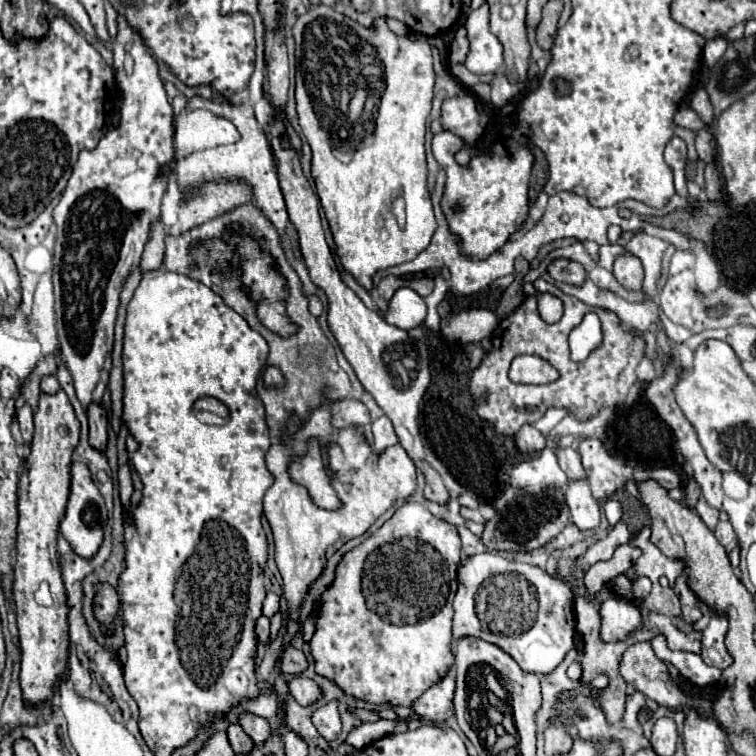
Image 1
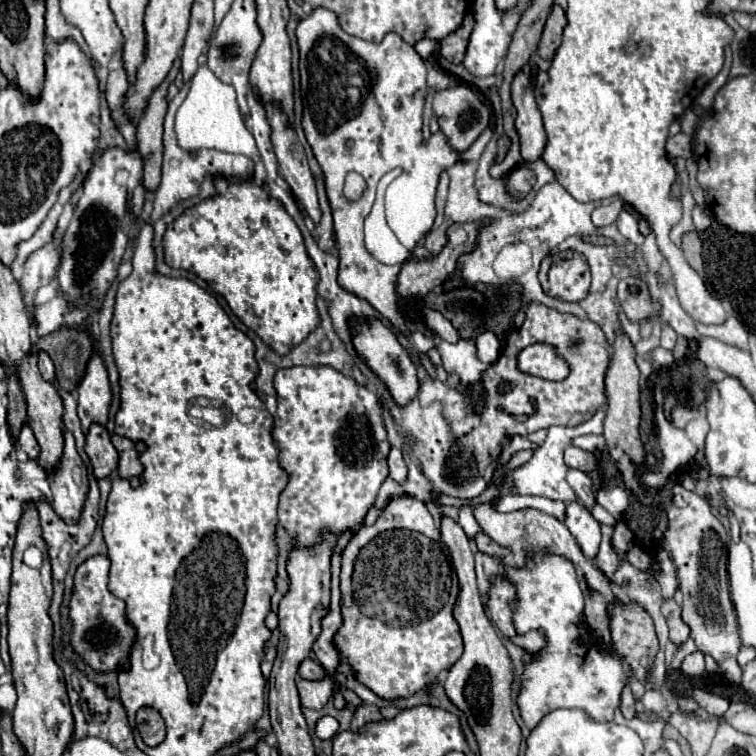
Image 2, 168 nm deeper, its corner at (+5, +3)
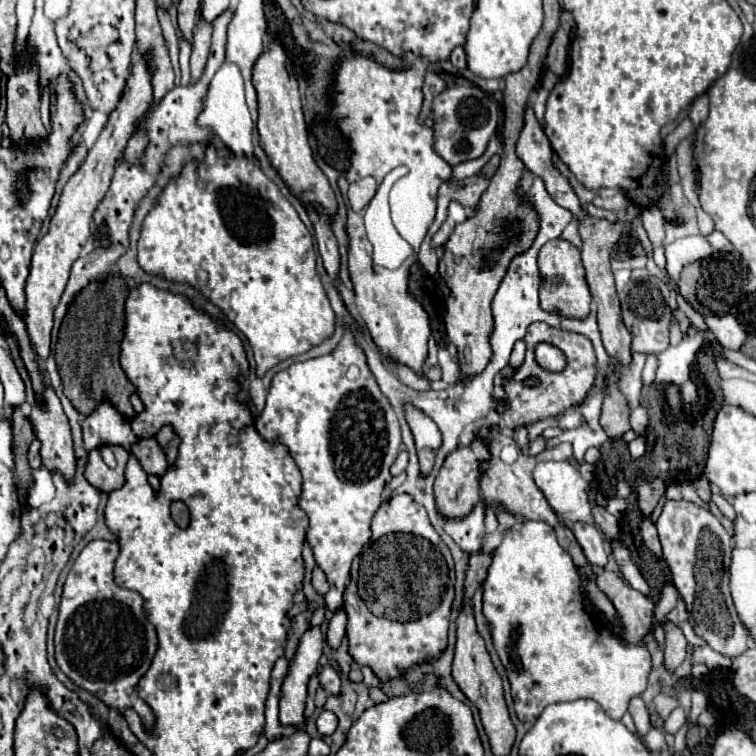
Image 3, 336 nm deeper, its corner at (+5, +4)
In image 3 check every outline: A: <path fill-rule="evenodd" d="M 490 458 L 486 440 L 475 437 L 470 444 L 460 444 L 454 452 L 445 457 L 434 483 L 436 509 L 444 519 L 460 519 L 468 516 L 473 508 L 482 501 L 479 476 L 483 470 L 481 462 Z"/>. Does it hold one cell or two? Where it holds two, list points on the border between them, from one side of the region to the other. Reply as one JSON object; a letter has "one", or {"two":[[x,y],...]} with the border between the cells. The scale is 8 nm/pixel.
{"A":"one"}

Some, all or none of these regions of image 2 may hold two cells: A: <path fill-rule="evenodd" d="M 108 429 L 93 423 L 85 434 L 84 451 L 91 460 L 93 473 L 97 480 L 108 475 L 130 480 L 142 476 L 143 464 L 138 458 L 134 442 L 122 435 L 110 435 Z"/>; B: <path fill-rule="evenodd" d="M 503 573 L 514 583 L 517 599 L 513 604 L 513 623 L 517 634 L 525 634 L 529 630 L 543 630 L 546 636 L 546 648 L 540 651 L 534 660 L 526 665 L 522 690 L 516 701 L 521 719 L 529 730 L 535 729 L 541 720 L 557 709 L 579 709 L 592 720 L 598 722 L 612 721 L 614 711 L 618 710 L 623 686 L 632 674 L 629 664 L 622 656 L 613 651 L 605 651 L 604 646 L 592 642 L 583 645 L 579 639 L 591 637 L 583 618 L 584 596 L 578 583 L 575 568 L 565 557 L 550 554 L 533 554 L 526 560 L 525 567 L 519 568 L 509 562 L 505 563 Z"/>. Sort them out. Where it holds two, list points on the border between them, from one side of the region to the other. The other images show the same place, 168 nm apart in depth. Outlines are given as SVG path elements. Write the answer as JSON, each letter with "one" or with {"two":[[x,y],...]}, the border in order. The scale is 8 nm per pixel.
{"A":{"two":[[110,435],[110,443],[117,454],[115,474]]},"B":"one"}

